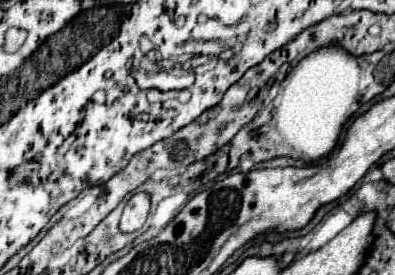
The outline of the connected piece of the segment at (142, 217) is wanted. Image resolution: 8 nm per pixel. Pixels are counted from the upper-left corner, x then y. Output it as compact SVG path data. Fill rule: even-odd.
M134 193L124 207L124 213L120 219L120 229L124 233L138 231L144 225L148 213L150 213L150 195L148 193Z

